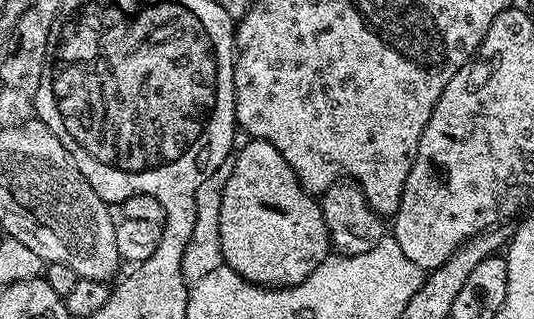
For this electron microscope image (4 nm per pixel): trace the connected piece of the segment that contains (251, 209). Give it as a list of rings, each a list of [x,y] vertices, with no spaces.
[[[250,139],[236,153],[227,190],[221,195],[219,206],[219,238],[221,259],[231,270],[235,270],[252,284],[267,288],[289,288],[303,282],[319,265],[331,255],[327,222],[321,213],[320,203],[299,182],[295,170],[265,140]]]

